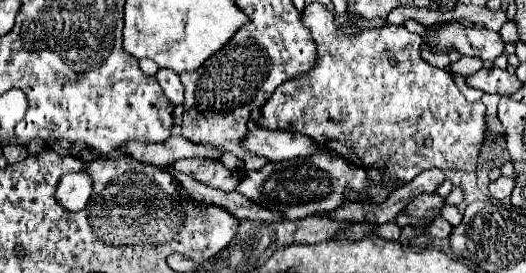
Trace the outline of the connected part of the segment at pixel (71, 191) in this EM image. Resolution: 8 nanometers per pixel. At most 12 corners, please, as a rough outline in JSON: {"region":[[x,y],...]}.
{"region":[[83,167],[62,176],[55,199],[77,213],[91,197],[93,179]]}

